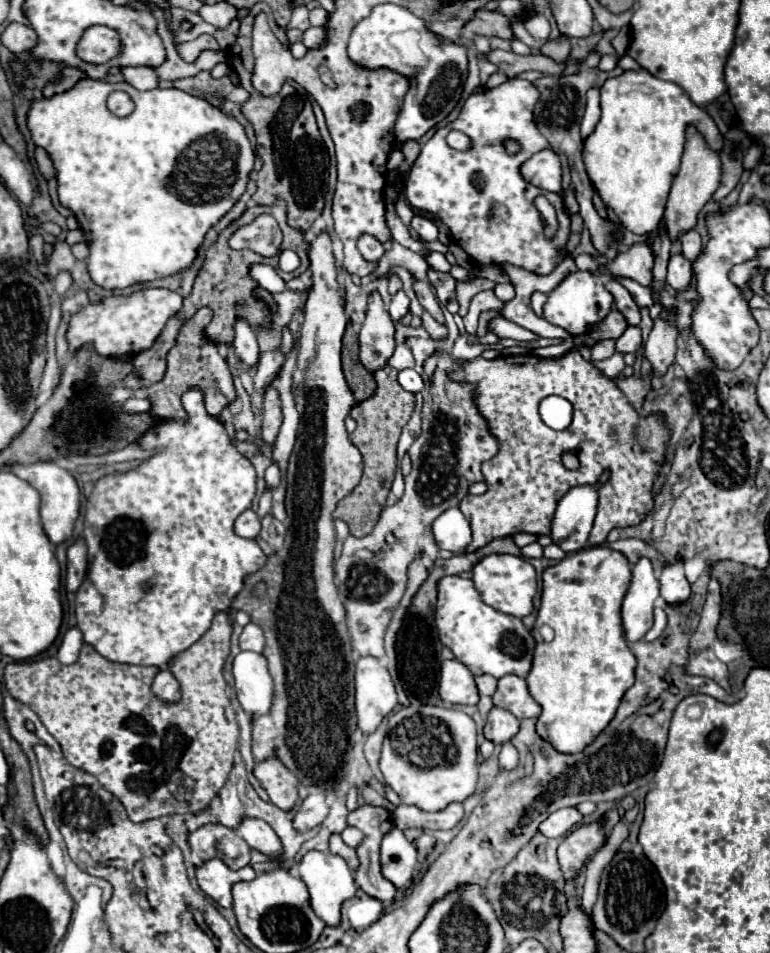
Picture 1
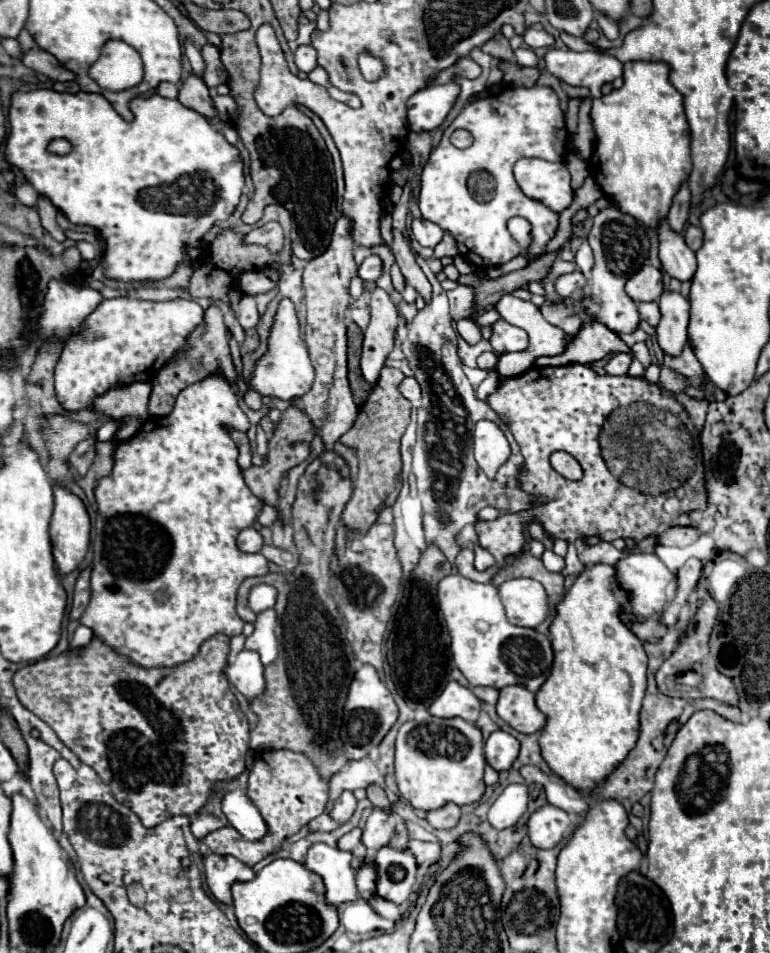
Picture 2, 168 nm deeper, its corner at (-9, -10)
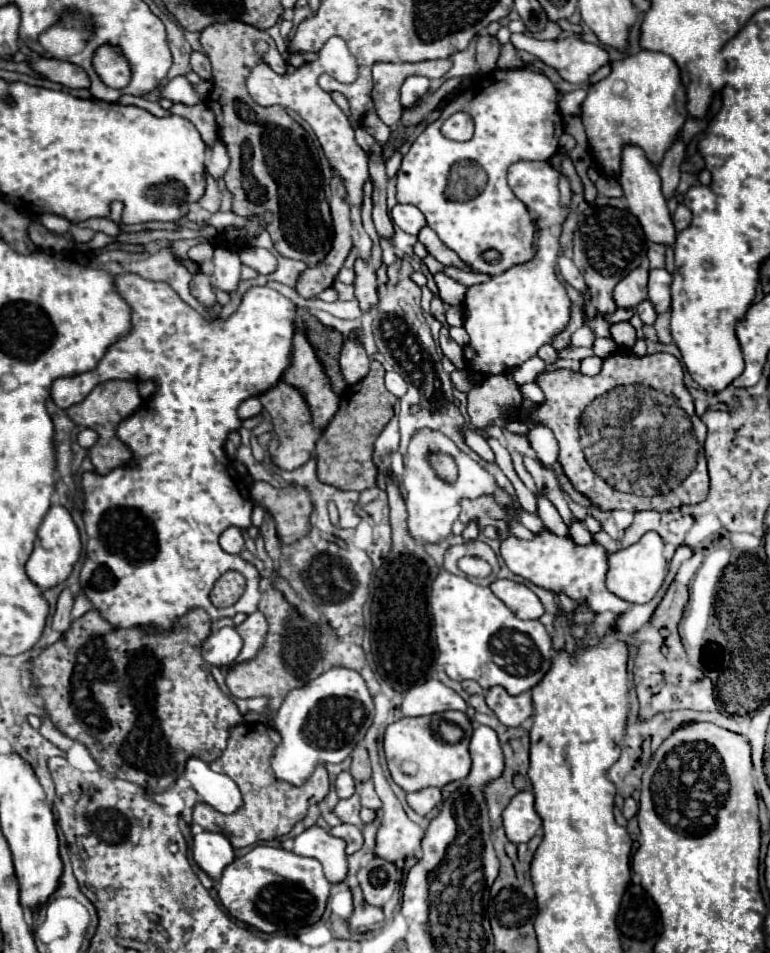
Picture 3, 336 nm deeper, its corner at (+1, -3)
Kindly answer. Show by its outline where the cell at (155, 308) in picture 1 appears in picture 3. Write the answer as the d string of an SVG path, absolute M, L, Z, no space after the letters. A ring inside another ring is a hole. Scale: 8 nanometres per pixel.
M118 275L114 277L114 289L130 305L130 331L108 347L96 369L54 379L50 397L60 409L68 409L70 405L80 403L98 383L123 379L156 379L158 391L152 399L142 403L146 409L138 409L120 423L118 439L130 449L130 463L116 467L106 475L86 471L80 479L86 497L84 523L88 533L86 559L80 571L80 591L92 601L92 607L102 619L118 629L150 625L160 633L168 633L178 617L184 617L196 607L202 607L212 621L234 617L238 611L248 615L258 609L260 575L256 567L240 555L226 553L220 547L218 537L232 525L242 529L250 527L254 503L246 481L224 453L224 441L230 431L240 429L242 419L236 413L238 405L256 393L262 395L276 387L282 373L292 365L296 305L276 289L252 287L228 321L208 321L184 303L166 283L146 281L138 275ZM226 571L238 571L246 577L246 593L238 605L218 609L210 601L210 591Z

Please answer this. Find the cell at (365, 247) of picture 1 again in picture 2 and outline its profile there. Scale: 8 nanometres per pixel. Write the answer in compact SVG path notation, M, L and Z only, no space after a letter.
M368 256L360 266L358 266L358 278L362 278L362 282L374 282L378 280L382 274L382 260L378 256Z

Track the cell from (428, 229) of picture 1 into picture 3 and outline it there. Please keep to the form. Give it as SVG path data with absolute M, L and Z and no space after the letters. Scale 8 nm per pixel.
M396 205L390 211L390 217L394 221L396 227L400 227L402 231L410 233L410 235L418 235L422 227L426 227L426 219L422 215L422 211L418 211L418 207L414 205Z

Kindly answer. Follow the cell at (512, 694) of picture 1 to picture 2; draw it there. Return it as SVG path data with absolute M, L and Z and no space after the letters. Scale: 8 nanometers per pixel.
M506 686L500 690L500 698L496 704L498 716L512 726L516 732L532 734L544 728L546 718L538 710L534 702L534 694L524 686Z

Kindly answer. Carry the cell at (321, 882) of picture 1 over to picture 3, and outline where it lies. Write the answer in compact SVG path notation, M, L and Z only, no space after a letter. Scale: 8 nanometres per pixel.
M320 827L304 829L294 839L294 853L302 857L314 857L322 863L324 875L328 883L340 883L346 877L348 863L346 863L346 841L332 837L328 831Z

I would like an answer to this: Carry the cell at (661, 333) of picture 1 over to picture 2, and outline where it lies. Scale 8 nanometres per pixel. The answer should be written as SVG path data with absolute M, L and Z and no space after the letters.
M664 290L664 294L658 300L658 306L662 314L660 324L656 328L658 344L666 354L678 356L688 342L688 298L680 292Z

